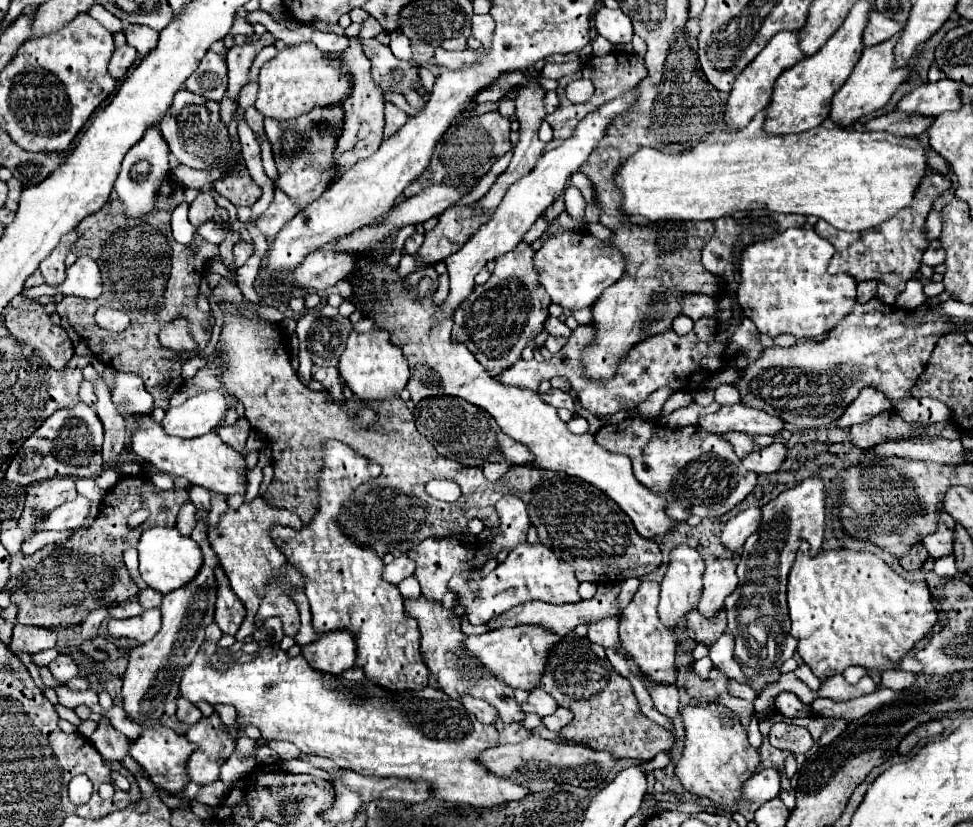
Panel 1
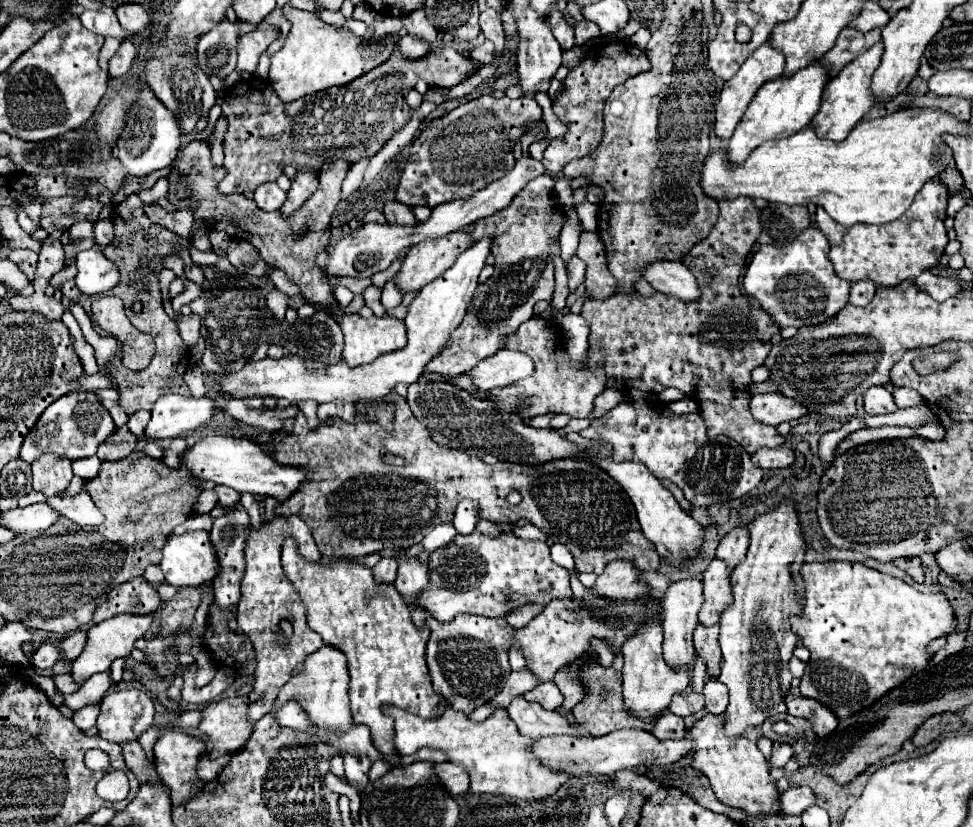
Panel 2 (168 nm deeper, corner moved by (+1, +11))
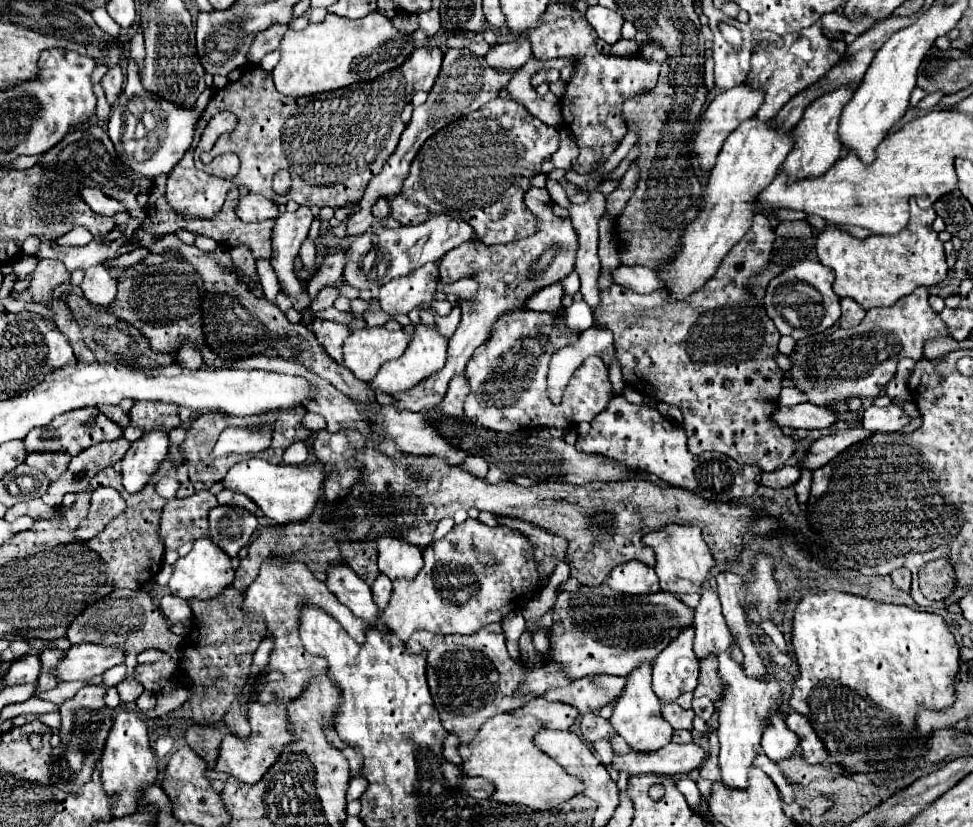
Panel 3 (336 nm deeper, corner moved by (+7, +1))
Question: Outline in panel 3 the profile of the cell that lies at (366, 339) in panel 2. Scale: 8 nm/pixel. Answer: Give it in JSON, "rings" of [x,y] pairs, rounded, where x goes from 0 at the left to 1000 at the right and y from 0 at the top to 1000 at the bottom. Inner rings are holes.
{"rings":[[[374,395],[362,400],[354,412],[354,441],[370,458],[380,463],[393,439],[415,429],[421,405],[415,400],[399,400],[397,395]]]}

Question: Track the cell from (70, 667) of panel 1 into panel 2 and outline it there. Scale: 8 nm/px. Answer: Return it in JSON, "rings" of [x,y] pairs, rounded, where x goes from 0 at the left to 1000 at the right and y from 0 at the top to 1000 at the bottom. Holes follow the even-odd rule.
{"rings":[[[43,778],[33,792],[33,804],[39,809],[53,809],[62,794],[64,790],[55,778]]]}

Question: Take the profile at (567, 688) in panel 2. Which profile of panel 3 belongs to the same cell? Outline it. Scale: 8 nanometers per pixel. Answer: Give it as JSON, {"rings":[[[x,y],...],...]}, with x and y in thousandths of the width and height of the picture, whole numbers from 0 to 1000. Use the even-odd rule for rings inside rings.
{"rings":[[[608,816],[588,823],[584,831],[571,831],[561,836],[561,845],[578,848],[600,862],[619,857],[625,850],[633,850],[643,828],[643,819],[631,816]]]}

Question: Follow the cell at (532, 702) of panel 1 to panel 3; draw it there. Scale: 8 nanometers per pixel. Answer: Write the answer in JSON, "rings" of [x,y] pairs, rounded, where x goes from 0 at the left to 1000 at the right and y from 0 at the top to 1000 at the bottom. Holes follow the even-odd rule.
{"rings":[[[559,843],[547,845],[541,855],[526,860],[524,865],[536,867],[536,865],[549,865],[553,867],[561,881],[571,881],[571,884],[582,884],[588,879],[588,874],[594,869],[594,857],[576,850],[576,848],[561,848]]]}

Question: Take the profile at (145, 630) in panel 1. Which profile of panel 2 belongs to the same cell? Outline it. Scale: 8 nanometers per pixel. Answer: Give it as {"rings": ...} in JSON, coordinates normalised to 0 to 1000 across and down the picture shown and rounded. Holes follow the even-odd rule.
{"rings":[[[123,741],[117,744],[115,748],[109,748],[97,758],[92,758],[90,763],[90,778],[86,782],[86,787],[78,794],[78,799],[74,802],[74,821],[84,828],[88,821],[92,821],[95,816],[103,814],[103,811],[111,811],[115,799],[121,794],[129,794],[134,792],[138,775],[142,770],[148,770],[148,765],[154,761],[156,756],[156,744],[134,744],[134,741]]]}

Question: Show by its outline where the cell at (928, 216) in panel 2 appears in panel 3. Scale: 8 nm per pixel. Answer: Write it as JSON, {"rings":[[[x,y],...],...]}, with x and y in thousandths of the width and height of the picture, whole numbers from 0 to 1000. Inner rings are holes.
{"rings":[[[935,243],[935,270],[921,284],[894,284],[880,289],[855,272],[839,287],[839,304],[845,320],[859,330],[857,352],[861,359],[878,362],[888,376],[898,371],[915,371],[925,359],[935,357],[941,347],[958,347],[972,337],[974,320],[970,313],[968,291],[958,277],[962,265],[960,253],[946,253]]]}

